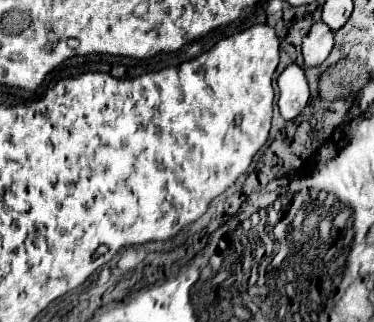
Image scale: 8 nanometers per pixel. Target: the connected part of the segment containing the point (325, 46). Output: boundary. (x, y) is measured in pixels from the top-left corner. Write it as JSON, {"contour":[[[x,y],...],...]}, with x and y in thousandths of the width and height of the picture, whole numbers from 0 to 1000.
{"contour":[[[845,65],[807,127],[807,171],[818,208],[845,208],[872,189],[893,146],[893,102],[866,65]]]}

